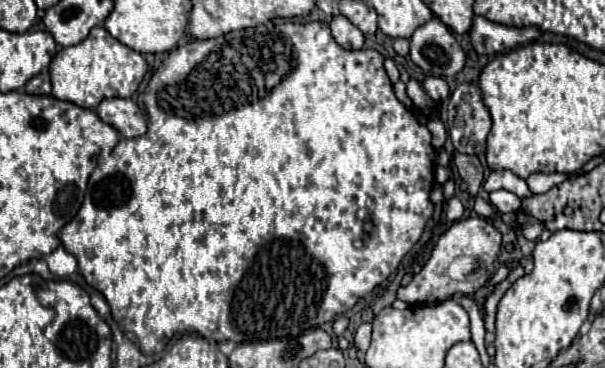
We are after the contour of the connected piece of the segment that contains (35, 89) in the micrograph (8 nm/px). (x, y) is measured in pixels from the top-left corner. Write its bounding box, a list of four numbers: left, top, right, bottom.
[26,70,51,95]

